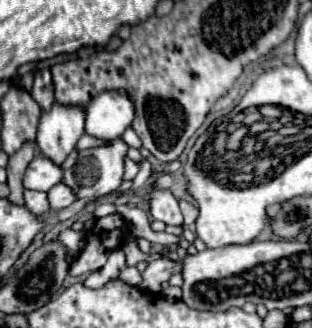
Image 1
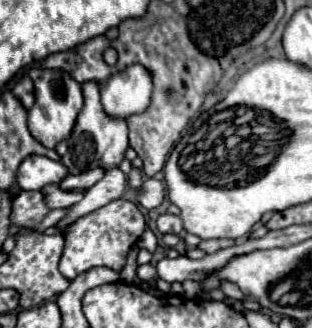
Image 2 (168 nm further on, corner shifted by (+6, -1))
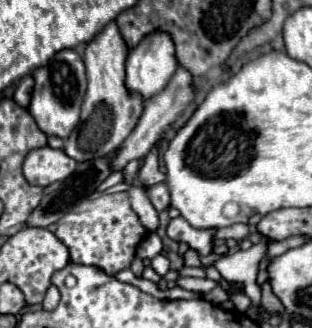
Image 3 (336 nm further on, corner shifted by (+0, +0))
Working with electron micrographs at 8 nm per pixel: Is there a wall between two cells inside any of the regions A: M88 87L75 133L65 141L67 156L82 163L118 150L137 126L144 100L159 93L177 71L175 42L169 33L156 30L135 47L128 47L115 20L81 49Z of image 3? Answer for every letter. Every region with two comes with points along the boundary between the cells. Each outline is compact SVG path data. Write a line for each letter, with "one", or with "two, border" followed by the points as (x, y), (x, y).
A: two, border (130, 48), (125, 59), (125, 86), (130, 92), (137, 92), (144, 99)

